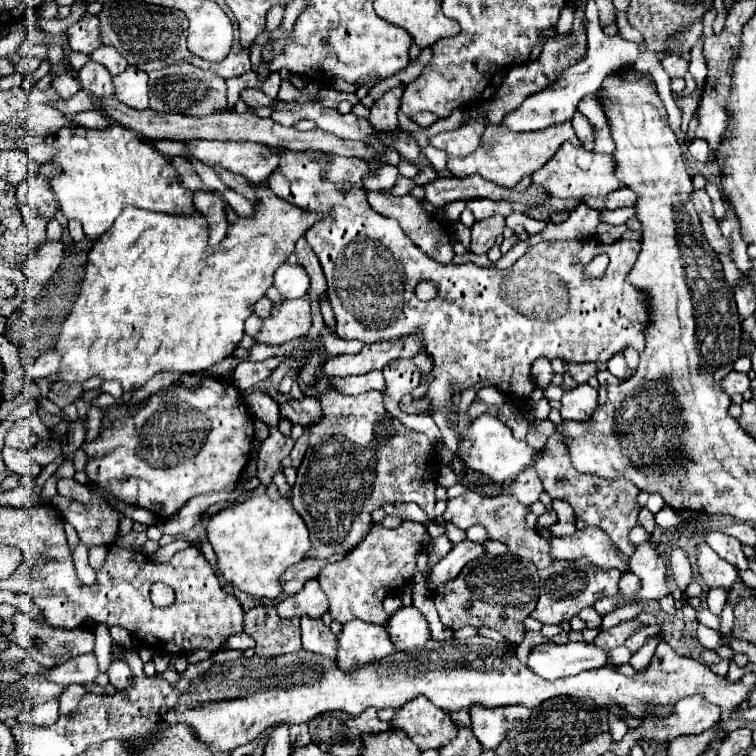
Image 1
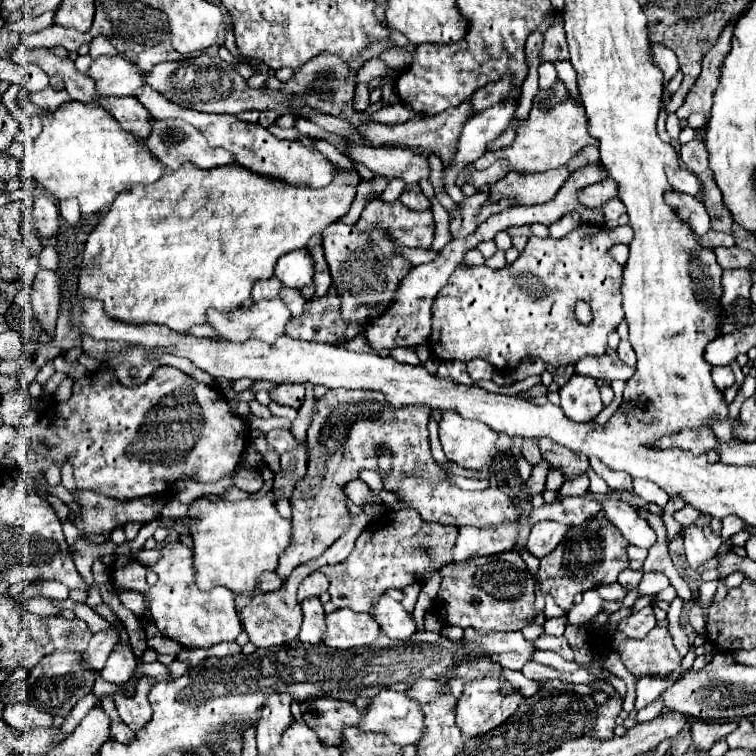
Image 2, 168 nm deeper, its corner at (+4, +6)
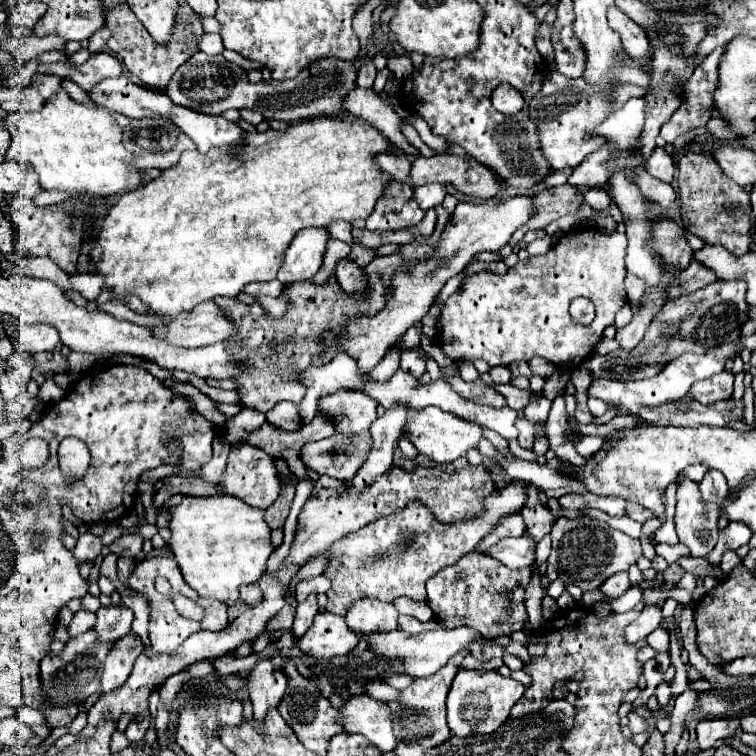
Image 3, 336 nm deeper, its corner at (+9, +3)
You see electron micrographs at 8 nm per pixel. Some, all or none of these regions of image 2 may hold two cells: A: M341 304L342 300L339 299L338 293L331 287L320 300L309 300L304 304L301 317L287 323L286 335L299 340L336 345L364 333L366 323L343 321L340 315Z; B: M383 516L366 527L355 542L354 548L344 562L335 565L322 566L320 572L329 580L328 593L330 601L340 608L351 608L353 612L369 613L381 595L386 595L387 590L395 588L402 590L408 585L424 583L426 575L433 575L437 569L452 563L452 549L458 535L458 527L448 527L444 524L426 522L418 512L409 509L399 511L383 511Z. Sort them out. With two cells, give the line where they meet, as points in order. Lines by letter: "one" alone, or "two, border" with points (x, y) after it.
A: one
B: one

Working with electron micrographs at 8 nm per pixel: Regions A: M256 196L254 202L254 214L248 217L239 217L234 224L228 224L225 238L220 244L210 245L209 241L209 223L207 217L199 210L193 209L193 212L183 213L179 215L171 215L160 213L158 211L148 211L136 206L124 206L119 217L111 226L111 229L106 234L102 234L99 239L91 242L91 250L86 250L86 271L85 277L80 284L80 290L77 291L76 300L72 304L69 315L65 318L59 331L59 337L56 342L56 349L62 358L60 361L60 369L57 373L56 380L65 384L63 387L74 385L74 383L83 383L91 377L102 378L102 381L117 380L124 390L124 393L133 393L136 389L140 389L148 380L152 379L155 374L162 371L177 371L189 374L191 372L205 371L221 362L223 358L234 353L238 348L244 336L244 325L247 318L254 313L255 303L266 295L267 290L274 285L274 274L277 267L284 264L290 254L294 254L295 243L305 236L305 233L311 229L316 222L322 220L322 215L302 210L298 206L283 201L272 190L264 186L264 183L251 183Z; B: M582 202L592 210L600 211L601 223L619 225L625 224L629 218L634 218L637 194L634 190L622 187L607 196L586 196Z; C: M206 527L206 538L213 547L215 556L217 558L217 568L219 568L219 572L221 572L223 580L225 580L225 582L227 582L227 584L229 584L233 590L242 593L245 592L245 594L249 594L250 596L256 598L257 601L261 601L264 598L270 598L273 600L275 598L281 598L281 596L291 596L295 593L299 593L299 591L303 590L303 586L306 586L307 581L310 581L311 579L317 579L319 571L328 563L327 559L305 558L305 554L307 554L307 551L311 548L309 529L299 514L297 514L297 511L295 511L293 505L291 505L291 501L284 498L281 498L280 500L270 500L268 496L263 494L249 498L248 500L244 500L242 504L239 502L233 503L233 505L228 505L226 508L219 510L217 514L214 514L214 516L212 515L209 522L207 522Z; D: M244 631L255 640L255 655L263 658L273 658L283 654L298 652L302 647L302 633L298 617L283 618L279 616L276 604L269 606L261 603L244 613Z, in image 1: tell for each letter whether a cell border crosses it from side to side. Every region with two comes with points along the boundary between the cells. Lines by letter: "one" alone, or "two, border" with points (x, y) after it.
A: one
B: two, border (633, 207), (623, 206), (613, 210), (604, 209), (600, 211)
C: two, border (304, 559), (296, 561), (278, 578), (283, 595)
D: one

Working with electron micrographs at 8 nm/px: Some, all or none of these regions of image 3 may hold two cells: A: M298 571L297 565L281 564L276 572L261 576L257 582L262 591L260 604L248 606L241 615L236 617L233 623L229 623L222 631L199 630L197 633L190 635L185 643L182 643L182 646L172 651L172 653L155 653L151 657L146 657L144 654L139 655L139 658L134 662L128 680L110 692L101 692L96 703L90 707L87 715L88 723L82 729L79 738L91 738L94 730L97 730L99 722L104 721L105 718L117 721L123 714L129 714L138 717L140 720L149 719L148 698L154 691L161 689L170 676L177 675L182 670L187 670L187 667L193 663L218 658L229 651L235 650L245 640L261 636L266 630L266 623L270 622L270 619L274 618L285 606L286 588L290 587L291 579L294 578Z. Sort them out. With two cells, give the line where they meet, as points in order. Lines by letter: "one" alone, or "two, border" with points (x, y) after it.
A: one

